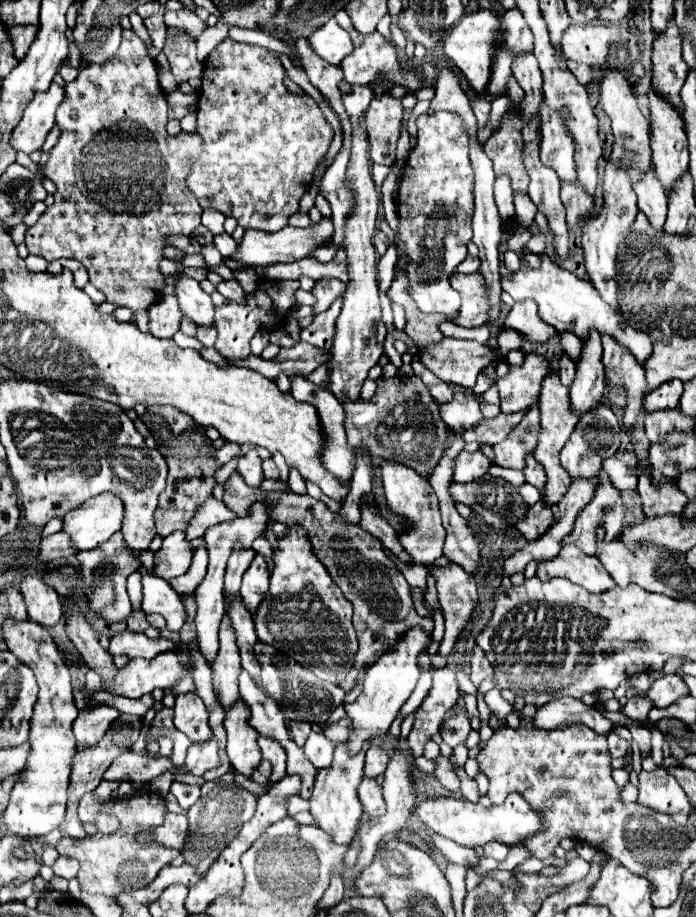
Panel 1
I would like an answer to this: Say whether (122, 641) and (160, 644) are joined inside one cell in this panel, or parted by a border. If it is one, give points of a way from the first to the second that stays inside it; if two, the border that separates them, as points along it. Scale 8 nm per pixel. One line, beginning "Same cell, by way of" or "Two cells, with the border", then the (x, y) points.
Same cell, by way of (141, 646)

